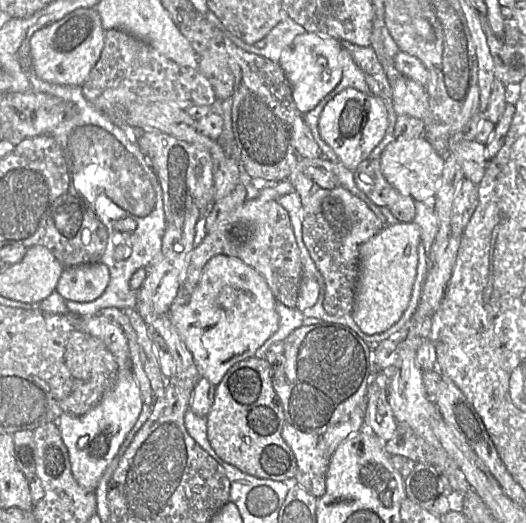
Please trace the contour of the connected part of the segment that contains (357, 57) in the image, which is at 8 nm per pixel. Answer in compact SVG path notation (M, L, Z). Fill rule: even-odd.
M341 42L341 45L342 49L349 51L356 65L377 81L385 95L384 101L388 111L388 124L395 125L397 115L392 105L391 84L372 47L359 47L348 42Z

